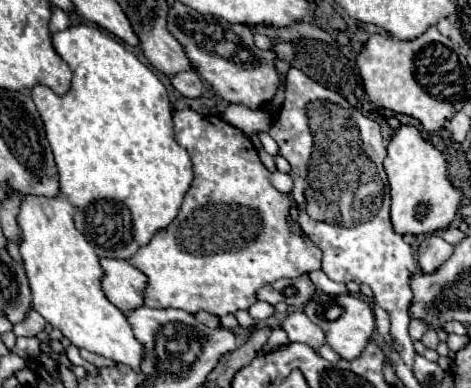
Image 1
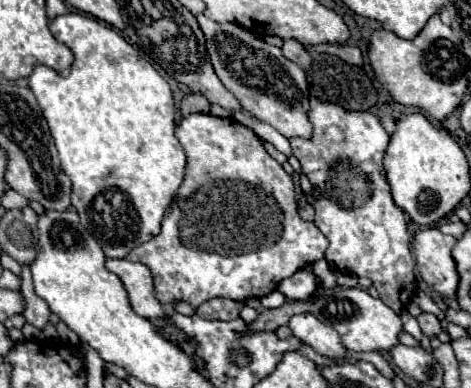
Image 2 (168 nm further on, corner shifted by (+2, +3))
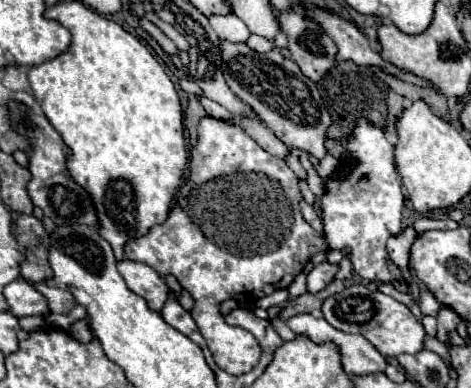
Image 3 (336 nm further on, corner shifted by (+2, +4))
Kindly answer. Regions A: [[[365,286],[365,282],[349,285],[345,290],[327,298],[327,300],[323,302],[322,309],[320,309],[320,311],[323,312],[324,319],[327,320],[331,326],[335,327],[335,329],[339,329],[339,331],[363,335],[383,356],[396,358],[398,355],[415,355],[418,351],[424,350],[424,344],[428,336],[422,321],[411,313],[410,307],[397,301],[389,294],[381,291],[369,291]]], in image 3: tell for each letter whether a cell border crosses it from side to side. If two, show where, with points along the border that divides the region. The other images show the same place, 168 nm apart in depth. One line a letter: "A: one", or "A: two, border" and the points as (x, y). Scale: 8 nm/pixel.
A: one

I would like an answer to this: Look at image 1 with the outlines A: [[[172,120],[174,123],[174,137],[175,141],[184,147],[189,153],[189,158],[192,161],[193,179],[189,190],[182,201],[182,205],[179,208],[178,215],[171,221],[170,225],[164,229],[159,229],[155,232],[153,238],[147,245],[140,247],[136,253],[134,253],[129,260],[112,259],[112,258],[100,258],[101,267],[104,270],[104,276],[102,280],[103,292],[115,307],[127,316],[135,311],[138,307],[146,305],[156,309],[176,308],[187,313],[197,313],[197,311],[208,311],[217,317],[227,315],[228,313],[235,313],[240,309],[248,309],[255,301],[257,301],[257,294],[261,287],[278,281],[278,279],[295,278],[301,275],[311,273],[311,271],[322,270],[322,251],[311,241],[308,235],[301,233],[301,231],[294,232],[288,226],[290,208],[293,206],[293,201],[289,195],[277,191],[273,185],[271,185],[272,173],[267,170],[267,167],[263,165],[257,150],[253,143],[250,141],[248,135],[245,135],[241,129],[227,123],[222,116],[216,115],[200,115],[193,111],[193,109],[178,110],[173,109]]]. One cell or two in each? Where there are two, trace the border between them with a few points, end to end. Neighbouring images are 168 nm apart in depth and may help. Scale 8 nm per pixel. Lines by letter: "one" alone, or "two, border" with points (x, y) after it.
A: two, border (127, 261), (136, 266), (147, 277), (146, 287), (143, 291), (144, 303)

